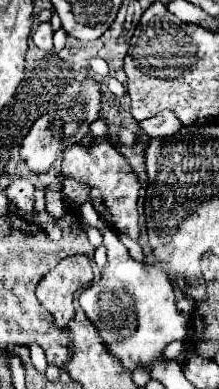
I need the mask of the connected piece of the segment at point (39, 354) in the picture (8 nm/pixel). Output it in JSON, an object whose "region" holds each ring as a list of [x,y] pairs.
{"region":[[[31,344],[29,350],[31,350],[31,362],[33,362],[33,366],[35,366],[39,372],[45,372],[45,370],[47,370],[47,360],[45,360],[43,348],[37,346],[37,344]]]}

